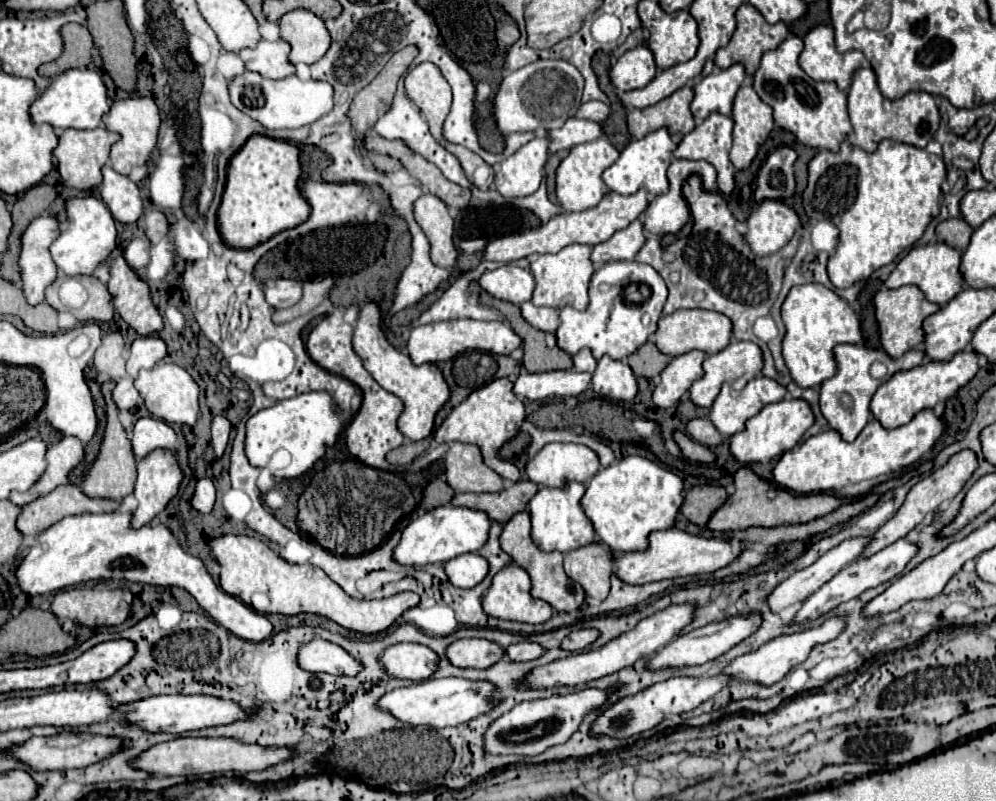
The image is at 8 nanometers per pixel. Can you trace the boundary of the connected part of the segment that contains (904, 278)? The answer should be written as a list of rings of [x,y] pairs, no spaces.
[[[933,244],[933,246],[915,246],[909,250],[909,254],[905,258],[901,258],[901,262],[895,266],[895,270],[889,274],[889,278],[885,280],[887,288],[901,288],[905,284],[915,284],[919,286],[929,302],[935,304],[947,304],[949,300],[953,300],[961,288],[963,288],[963,272],[961,272],[961,252],[957,252],[957,248],[951,248],[947,244]]]

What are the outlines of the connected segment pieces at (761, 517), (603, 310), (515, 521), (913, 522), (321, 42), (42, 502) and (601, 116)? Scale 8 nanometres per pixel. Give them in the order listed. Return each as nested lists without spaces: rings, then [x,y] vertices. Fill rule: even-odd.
[[[743,466],[735,472],[735,494],[729,496],[729,500],[713,514],[713,520],[709,520],[709,528],[717,532],[735,532],[735,530],[747,530],[751,526],[777,526],[777,524],[801,524],[811,522],[815,518],[821,518],[833,510],[837,510],[841,504],[847,502],[847,498],[839,498],[833,494],[813,494],[813,496],[795,496],[787,490],[781,490],[781,494],[775,500],[769,500],[765,496],[765,490],[769,486],[767,480],[757,476],[749,466]]]
[[[635,260],[609,262],[593,274],[589,286],[589,300],[591,304],[585,312],[579,312],[571,306],[559,310],[561,324],[555,334],[559,348],[565,350],[569,356],[575,356],[583,348],[591,348],[597,360],[605,354],[613,360],[625,360],[657,330],[657,320],[661,318],[661,310],[667,300],[667,286],[649,264],[639,264]],[[631,282],[647,284],[651,288],[651,298],[645,304],[631,304],[621,296],[621,290],[627,290]]]
[[[527,510],[517,512],[507,524],[501,534],[501,548],[519,564],[525,568],[531,576],[533,582],[533,596],[539,600],[545,600],[559,612],[573,612],[581,608],[585,602],[585,590],[581,588],[579,582],[573,582],[565,570],[563,570],[563,554],[561,552],[543,552],[533,540],[531,540],[531,514]]]
[[[963,450],[963,452],[955,454],[943,468],[939,468],[937,472],[933,472],[931,476],[927,476],[925,480],[917,482],[917,484],[911,488],[911,492],[907,494],[907,498],[905,498],[903,506],[897,510],[897,514],[895,514],[889,522],[885,522],[885,524],[871,536],[869,544],[865,546],[865,550],[861,552],[859,558],[869,558],[869,556],[873,556],[873,552],[879,552],[879,550],[883,550],[885,546],[889,546],[889,544],[897,542],[899,538],[907,536],[909,530],[913,530],[917,524],[921,524],[923,520],[927,520],[927,516],[933,516],[933,514],[939,510],[939,506],[947,504],[947,502],[963,488],[963,484],[969,480],[969,476],[973,474],[975,468],[977,468],[977,456],[975,456],[971,450]]]
[[[291,10],[279,18],[281,38],[291,44],[289,60],[293,64],[317,62],[331,44],[325,22],[309,10]]]
[[[75,484],[57,486],[47,496],[41,496],[31,504],[23,506],[17,518],[17,528],[25,536],[39,536],[41,532],[45,532],[49,526],[63,520],[65,516],[75,516],[85,512],[93,512],[93,514],[115,512],[119,510],[119,506],[121,506],[119,500],[89,498]]]
[[[593,100],[593,102],[581,104],[581,108],[577,110],[575,116],[583,118],[583,120],[593,120],[593,122],[605,122],[605,118],[609,116],[609,110],[607,110],[607,104]]]

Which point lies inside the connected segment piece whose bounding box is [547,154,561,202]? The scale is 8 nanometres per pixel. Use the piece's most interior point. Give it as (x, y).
(554, 160)

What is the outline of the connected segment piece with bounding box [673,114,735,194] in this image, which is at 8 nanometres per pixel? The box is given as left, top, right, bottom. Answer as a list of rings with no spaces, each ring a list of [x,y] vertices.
[[[711,114],[701,124],[697,124],[693,132],[685,134],[673,152],[675,158],[705,160],[713,164],[717,170],[719,190],[725,194],[733,190],[733,176],[735,176],[735,168],[729,160],[731,130],[733,130],[731,116]]]

